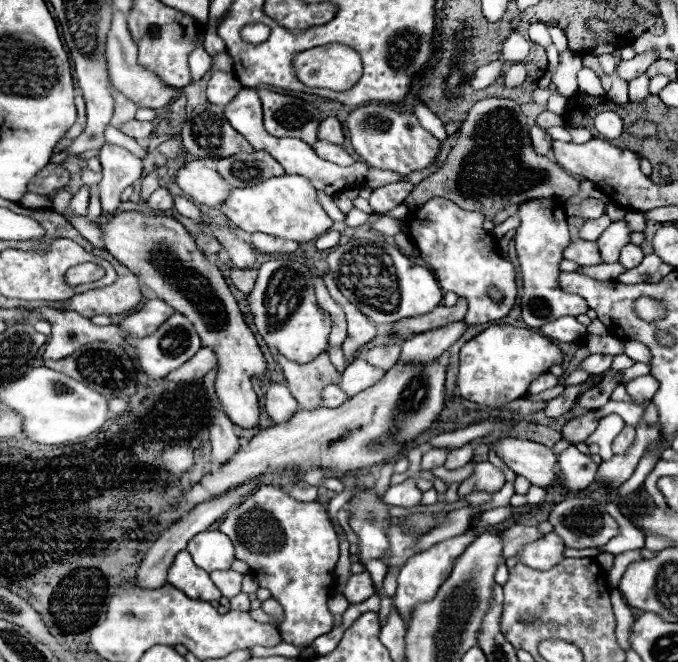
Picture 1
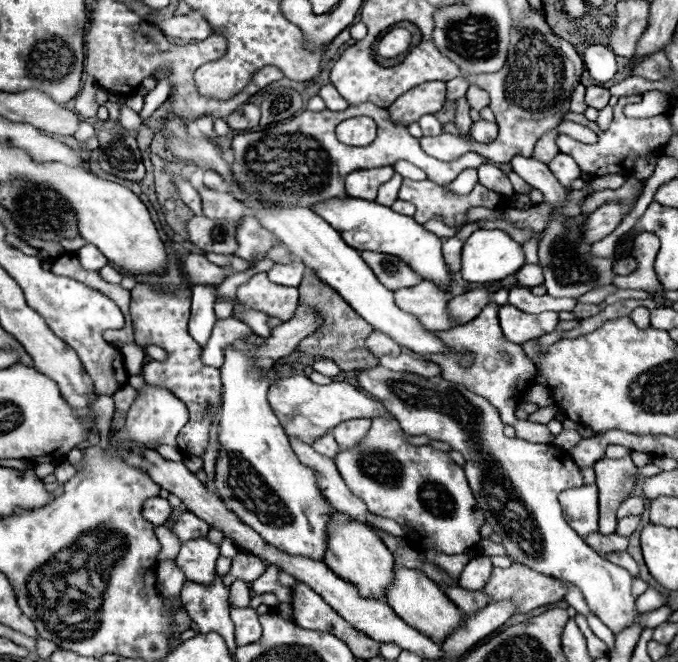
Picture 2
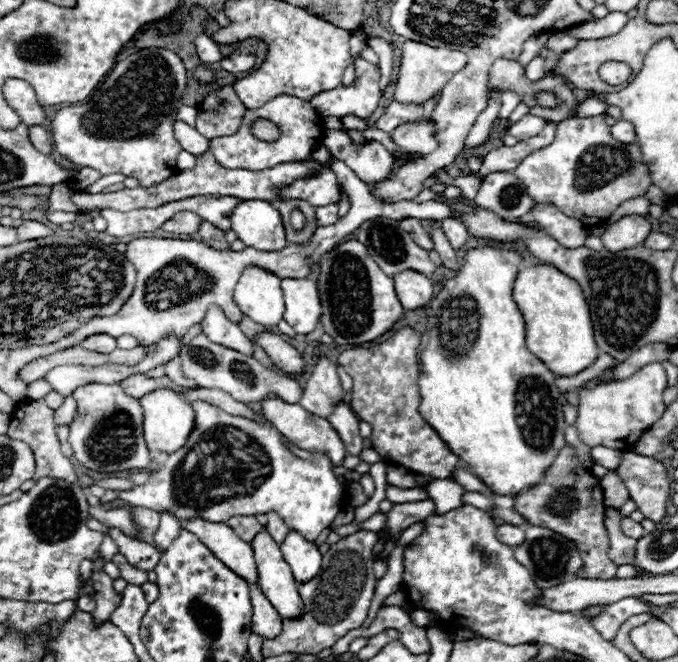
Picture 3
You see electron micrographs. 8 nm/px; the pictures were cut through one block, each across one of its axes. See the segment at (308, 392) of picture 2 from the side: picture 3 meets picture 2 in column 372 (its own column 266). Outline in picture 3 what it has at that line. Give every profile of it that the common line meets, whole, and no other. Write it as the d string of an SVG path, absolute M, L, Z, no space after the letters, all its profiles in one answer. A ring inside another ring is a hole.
M268 398L268 400L262 402L262 414L266 416L266 420L270 420L274 424L274 428L278 428L278 432L282 436L286 436L298 448L308 450L308 452L326 452L334 466L340 466L342 460L346 458L344 444L342 444L338 432L334 432L332 424L326 418L320 418L320 416L306 412L300 404L288 404L280 398Z

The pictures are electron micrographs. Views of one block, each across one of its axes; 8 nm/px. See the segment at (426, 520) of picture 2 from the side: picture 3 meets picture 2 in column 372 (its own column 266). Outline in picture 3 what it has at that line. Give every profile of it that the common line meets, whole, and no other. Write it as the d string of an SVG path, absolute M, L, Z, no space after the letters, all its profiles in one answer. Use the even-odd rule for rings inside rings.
M192 402L192 408L196 412L196 422L190 440L178 452L170 454L164 466L150 474L150 480L146 484L136 486L134 490L118 492L118 498L134 506L170 512L180 522L186 522L190 518L228 522L232 516L256 516L276 512L290 530L296 530L310 542L314 542L318 534L328 528L338 512L346 506L346 490L334 476L330 458L326 454L314 452L310 460L296 458L288 452L288 448L280 440L278 430L264 416L258 416L258 420L232 416L206 402Z

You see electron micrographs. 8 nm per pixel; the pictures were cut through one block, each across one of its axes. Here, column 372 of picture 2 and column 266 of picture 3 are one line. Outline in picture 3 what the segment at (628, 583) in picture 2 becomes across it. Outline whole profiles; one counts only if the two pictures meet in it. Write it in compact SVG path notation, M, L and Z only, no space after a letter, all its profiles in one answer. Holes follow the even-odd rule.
M196 336L188 348L182 350L182 372L184 376L192 378L202 388L218 388L222 392L228 392L238 402L262 402L268 396L282 398L290 404L296 404L302 396L302 386L292 380L290 376L282 376L266 366L262 366L256 358L242 356L240 352L234 352L230 348L222 348L220 344L214 344L206 340L206 336Z

